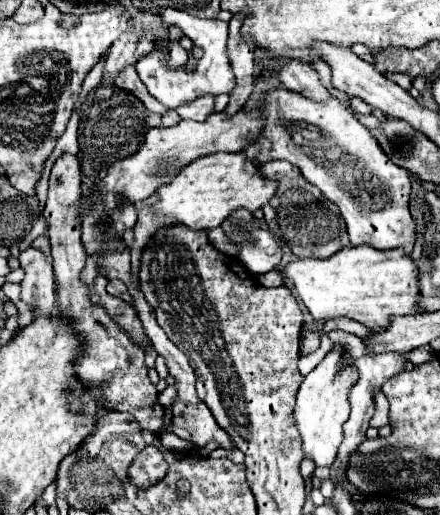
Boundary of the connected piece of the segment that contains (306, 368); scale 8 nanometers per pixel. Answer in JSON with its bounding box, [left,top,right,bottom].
[300,334,334,376]

